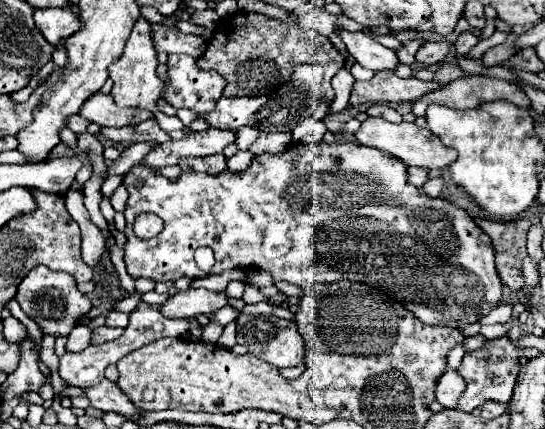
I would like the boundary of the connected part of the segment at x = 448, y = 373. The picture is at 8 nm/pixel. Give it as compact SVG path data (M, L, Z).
M445 370L445 374L437 382L437 394L435 394L437 402L449 410L457 408L463 388L465 388L465 380L455 370Z

